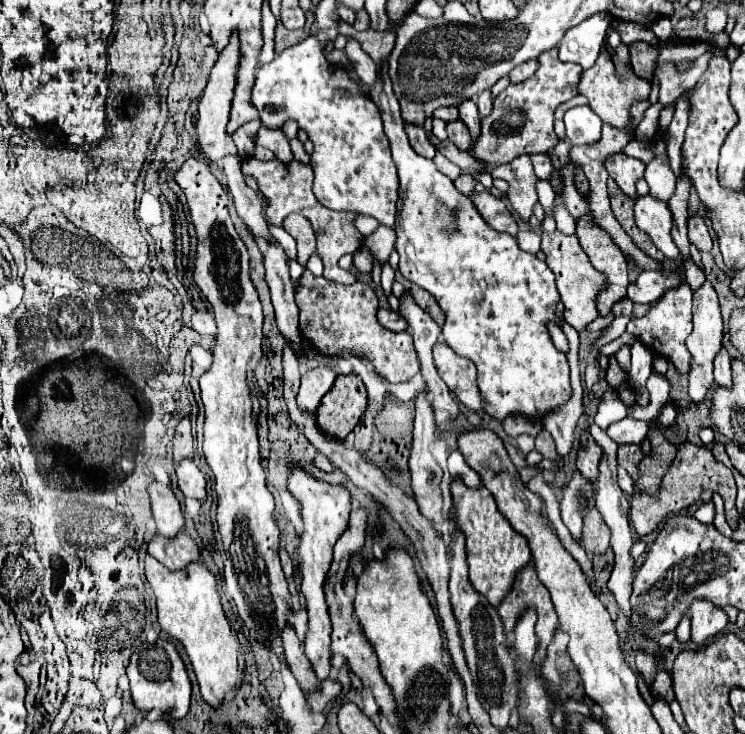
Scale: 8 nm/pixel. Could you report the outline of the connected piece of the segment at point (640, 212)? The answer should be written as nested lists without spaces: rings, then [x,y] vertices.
[[[650,194],[638,198],[634,204],[634,220],[636,220],[638,228],[644,230],[652,238],[656,248],[660,252],[664,252],[666,258],[670,258],[670,260],[680,258],[680,250],[670,236],[672,214],[670,214],[666,202],[650,198]]]

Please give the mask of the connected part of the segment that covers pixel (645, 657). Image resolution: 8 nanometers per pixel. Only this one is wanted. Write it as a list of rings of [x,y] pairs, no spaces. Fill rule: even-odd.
[[[640,652],[640,654],[636,656],[636,666],[638,666],[638,670],[640,670],[640,672],[642,672],[642,674],[644,674],[648,680],[652,680],[652,678],[654,678],[654,674],[656,674],[654,656]]]

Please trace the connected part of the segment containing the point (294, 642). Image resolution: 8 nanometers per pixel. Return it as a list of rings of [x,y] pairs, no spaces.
[[[286,624],[282,630],[282,646],[284,646],[284,662],[286,662],[288,670],[294,674],[294,678],[298,680],[300,688],[304,692],[316,690],[320,686],[320,682],[316,680],[312,666],[310,666],[308,658],[304,656],[302,642],[296,638],[296,632],[290,624]]]

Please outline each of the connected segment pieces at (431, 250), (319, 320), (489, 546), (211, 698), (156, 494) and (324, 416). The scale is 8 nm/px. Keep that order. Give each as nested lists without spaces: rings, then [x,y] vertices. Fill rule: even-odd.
[[[384,66],[384,72],[382,72],[384,80],[376,82],[372,88],[370,88],[370,98],[378,104],[380,112],[382,112],[382,120],[384,120],[384,132],[390,140],[390,150],[392,150],[392,158],[394,158],[394,164],[398,168],[398,178],[400,178],[400,190],[398,190],[398,210],[396,210],[396,224],[394,224],[394,230],[396,230],[396,252],[400,254],[400,262],[398,262],[398,272],[418,284],[420,288],[428,290],[436,302],[440,304],[440,308],[444,310],[446,314],[446,322],[442,326],[442,336],[446,340],[446,344],[458,354],[458,356],[464,356],[464,358],[470,358],[474,364],[476,364],[476,370],[478,370],[478,390],[480,390],[480,396],[482,396],[482,408],[484,412],[502,422],[504,418],[508,416],[526,416],[526,418],[532,418],[536,422],[540,422],[546,414],[550,414],[550,410],[562,406],[564,402],[568,402],[570,394],[572,394],[572,386],[570,386],[570,368],[568,368],[568,358],[564,352],[560,352],[554,344],[552,344],[552,338],[550,338],[550,332],[548,332],[548,324],[550,322],[556,322],[556,306],[560,304],[560,294],[556,290],[556,282],[554,282],[554,274],[550,270],[550,266],[546,266],[544,260],[540,260],[536,254],[530,254],[530,252],[524,252],[520,250],[518,242],[514,236],[510,234],[502,234],[502,232],[496,232],[494,228],[490,228],[484,218],[478,214],[476,206],[472,204],[472,198],[466,196],[466,194],[460,194],[456,188],[454,188],[454,182],[442,174],[436,164],[428,158],[422,158],[418,156],[412,146],[408,144],[408,138],[406,138],[406,132],[404,132],[404,122],[400,118],[400,106],[398,106],[398,100],[392,92],[392,84],[388,80],[388,74],[386,74],[386,66]]]
[[[304,270],[296,284],[296,306],[300,310],[300,334],[314,350],[324,356],[338,356],[350,352],[368,360],[374,372],[392,384],[410,380],[418,370],[418,356],[408,332],[386,330],[378,320],[378,296],[368,282],[354,282],[350,286],[330,282],[322,276],[312,276]]]
[[[452,478],[450,482],[452,494],[452,510],[450,518],[458,530],[466,536],[466,560],[470,568],[470,582],[472,586],[490,600],[492,606],[498,606],[502,598],[508,594],[516,570],[528,564],[530,548],[524,536],[514,532],[510,522],[498,512],[492,494],[480,486],[470,488],[460,478]]]
[[[146,554],[144,562],[146,562],[146,578],[156,594],[160,628],[184,646],[190,664],[196,672],[202,698],[210,706],[218,708],[222,704],[224,694],[234,686],[238,686],[240,682],[240,672],[238,672],[240,644],[224,616],[220,596],[216,592],[214,574],[200,562],[192,562],[184,570],[176,570],[176,572],[162,566],[150,554]]]
[[[152,482],[148,486],[148,494],[150,494],[152,514],[154,514],[158,532],[162,536],[172,538],[174,534],[178,534],[184,528],[184,516],[182,516],[182,510],[180,510],[180,504],[178,504],[174,492],[170,490],[170,486]]]
[[[338,376],[316,410],[316,422],[324,434],[344,440],[360,422],[364,410],[366,388],[360,376]]]

